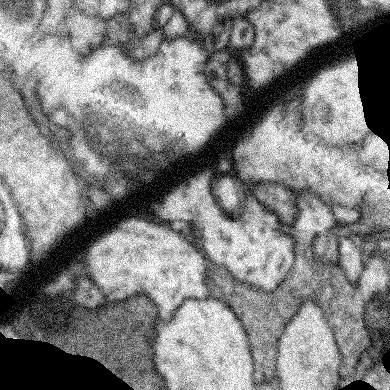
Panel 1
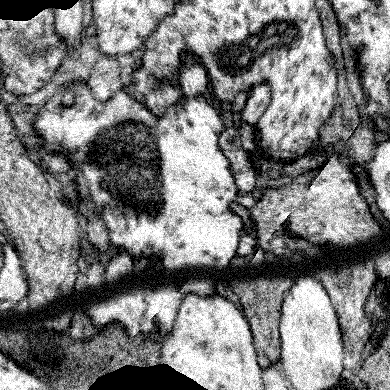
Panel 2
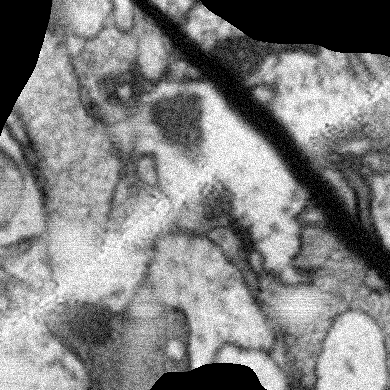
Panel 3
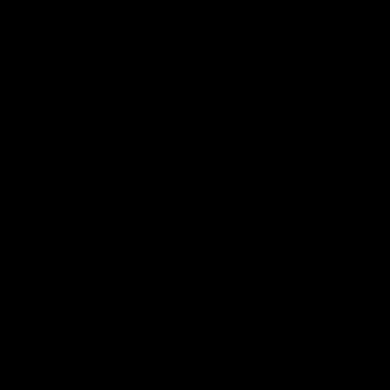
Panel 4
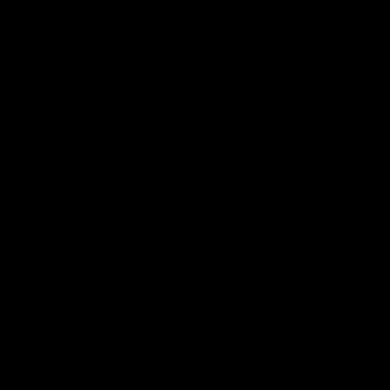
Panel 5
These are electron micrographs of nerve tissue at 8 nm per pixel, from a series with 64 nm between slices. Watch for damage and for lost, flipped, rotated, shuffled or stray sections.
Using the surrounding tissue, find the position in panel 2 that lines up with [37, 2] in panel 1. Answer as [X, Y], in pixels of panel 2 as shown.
[61, 52]

